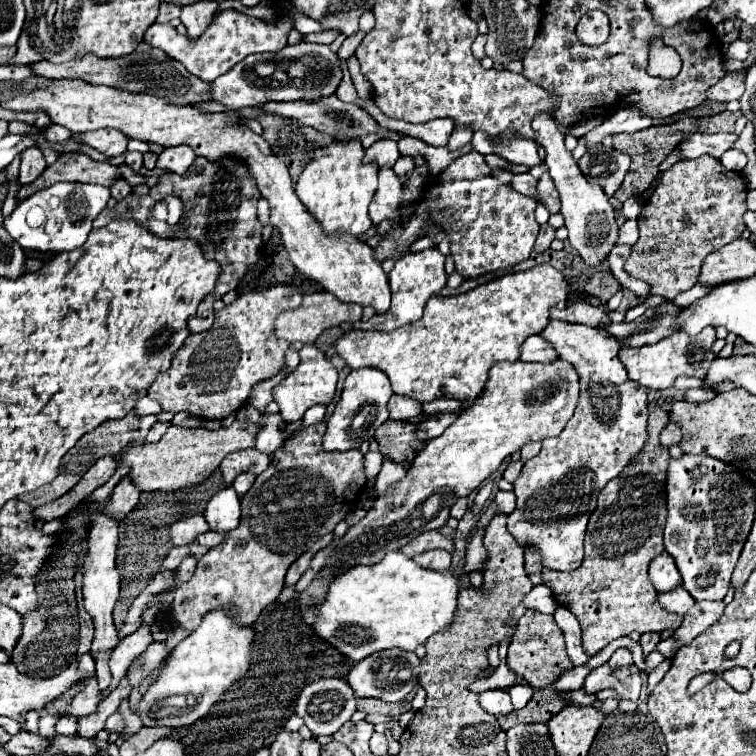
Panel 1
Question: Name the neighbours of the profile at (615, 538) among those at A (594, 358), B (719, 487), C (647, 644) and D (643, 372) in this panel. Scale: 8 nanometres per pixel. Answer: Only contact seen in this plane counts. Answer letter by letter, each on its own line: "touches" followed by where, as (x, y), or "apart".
A: touches (597, 503)
B: touches (666, 504)
C: touches (651, 632)
D: apart

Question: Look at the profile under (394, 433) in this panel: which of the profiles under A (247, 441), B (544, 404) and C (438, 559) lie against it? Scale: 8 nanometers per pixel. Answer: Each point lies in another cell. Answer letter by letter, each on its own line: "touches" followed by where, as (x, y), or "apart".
A: apart
B: touches (413, 459)
C: apart

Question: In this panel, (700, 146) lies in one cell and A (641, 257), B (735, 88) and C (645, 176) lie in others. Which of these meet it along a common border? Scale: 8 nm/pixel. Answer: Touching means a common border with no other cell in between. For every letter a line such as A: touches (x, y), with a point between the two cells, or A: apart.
A: touches (702, 155)
B: apart
C: touches (704, 132)

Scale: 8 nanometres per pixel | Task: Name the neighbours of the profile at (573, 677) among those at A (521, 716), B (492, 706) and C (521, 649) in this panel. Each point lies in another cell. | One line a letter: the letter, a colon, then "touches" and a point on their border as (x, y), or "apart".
A: touches (556, 690)
B: apart
C: touches (560, 674)

